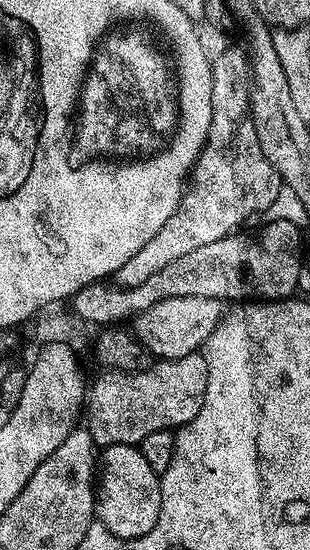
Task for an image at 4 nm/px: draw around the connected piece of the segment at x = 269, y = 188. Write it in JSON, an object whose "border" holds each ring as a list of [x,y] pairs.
{"border":[[[240,47],[225,48],[211,60],[211,126],[199,158],[181,194],[179,206],[159,229],[159,234],[119,266],[115,280],[120,287],[139,286],[163,266],[199,246],[219,242],[242,227],[252,212],[263,214],[283,187],[281,176],[263,154],[249,115],[249,62]]]}

